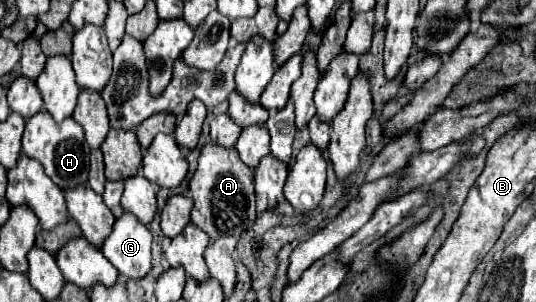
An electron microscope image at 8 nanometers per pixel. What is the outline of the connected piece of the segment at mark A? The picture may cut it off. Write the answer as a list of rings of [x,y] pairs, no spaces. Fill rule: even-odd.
[[[206,144],[200,154],[200,164],[190,180],[190,192],[194,198],[192,222],[204,230],[210,238],[240,234],[246,224],[254,224],[256,198],[254,198],[254,172],[238,158],[236,148],[222,148],[218,144]]]

